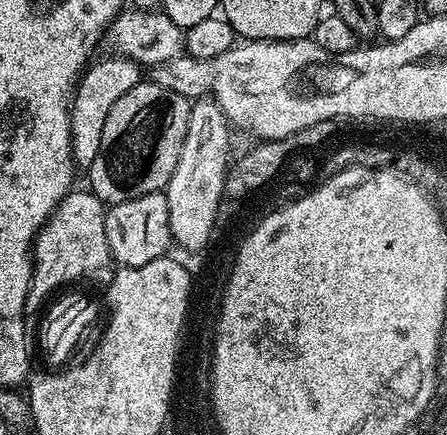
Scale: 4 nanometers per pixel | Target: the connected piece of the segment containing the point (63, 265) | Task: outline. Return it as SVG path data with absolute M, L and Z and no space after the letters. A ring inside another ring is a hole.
M92 190L77 191L70 191L63 198L63 202L49 215L38 232L37 239L33 241L35 267L33 282L29 285L30 309L40 309L54 293L69 286L64 284L69 284L72 280L94 280L95 283L104 285L113 278L115 261L107 246L106 205L101 203L101 199Z

